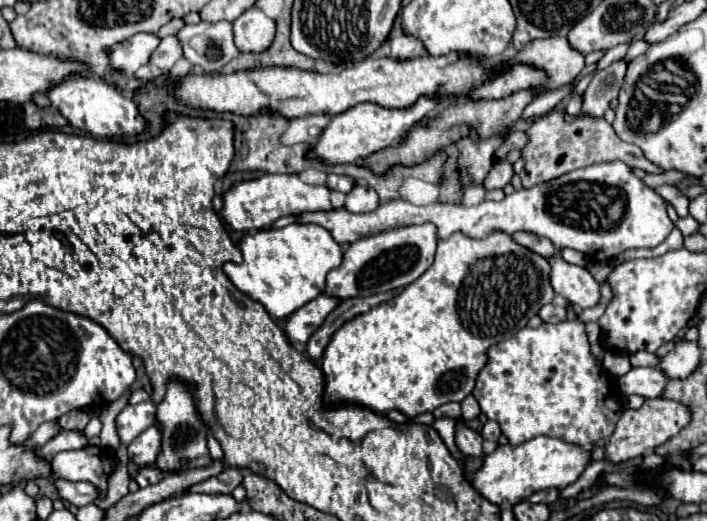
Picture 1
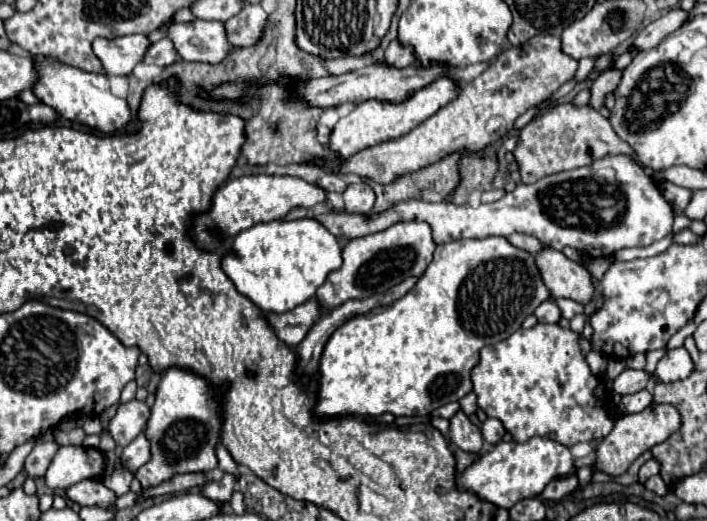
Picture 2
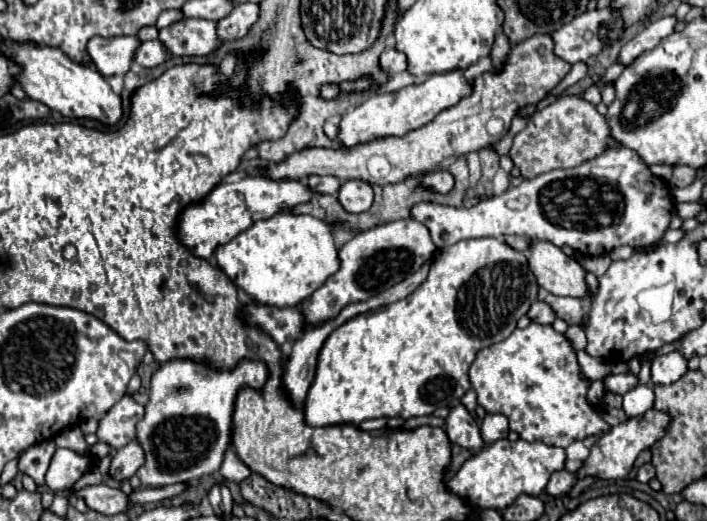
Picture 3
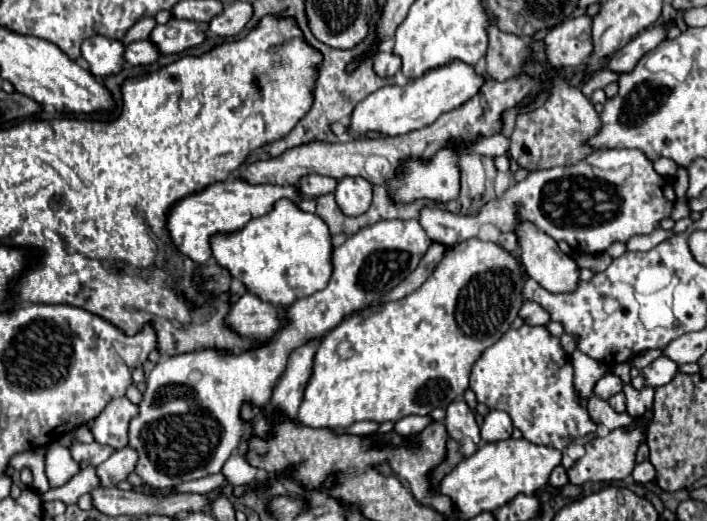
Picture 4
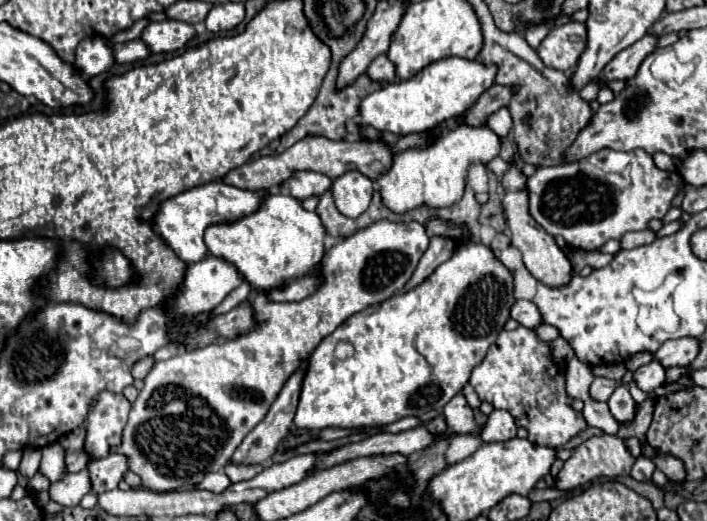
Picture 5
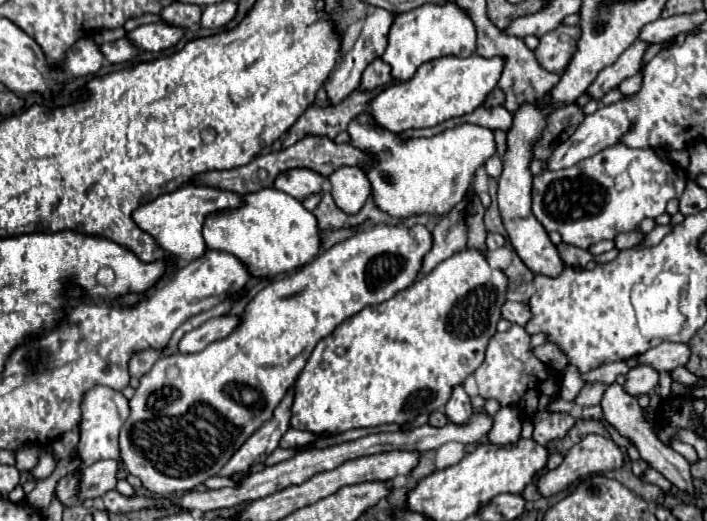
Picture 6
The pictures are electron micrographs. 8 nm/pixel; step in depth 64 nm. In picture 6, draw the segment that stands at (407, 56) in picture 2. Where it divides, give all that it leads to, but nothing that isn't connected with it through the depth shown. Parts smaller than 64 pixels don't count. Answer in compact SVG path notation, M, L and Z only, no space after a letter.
M376 58L362 74L362 82L360 86L368 86L368 90L374 90L378 86L386 86L386 84L392 84L394 78L392 78L392 72L390 72L390 66L382 60L382 58Z

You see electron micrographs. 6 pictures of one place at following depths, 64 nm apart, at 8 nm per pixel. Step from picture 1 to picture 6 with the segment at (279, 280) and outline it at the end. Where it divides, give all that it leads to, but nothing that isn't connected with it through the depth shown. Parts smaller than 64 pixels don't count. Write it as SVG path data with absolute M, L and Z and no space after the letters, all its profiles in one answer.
M276 188L244 196L240 210L212 214L204 222L204 240L210 250L228 252L238 258L254 278L270 280L278 274L302 268L320 254L322 238L318 220L300 200Z

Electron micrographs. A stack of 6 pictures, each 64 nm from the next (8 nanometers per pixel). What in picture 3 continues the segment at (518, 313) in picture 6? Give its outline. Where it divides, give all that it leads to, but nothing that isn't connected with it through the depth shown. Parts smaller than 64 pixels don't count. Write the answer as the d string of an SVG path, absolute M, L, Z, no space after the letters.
M534 302L528 316L530 316L530 320L534 320L538 324L552 324L556 320L554 310L546 302Z

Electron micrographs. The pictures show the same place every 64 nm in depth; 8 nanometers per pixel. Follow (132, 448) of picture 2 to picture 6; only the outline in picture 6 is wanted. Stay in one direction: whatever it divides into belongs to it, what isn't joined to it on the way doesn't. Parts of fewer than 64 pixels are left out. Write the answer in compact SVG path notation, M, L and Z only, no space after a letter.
M98 460L82 470L80 480L80 500L104 496L108 490L116 488L118 482L118 460Z

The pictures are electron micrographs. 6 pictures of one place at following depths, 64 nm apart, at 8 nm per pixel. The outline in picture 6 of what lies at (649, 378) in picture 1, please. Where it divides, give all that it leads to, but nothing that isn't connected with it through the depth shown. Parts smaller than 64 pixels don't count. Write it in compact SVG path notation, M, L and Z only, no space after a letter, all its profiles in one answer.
M588 382L588 384L582 388L582 392L574 398L576 408L578 408L578 406L582 408L582 406L600 404L606 390L608 390L608 384L604 384L604 382Z

